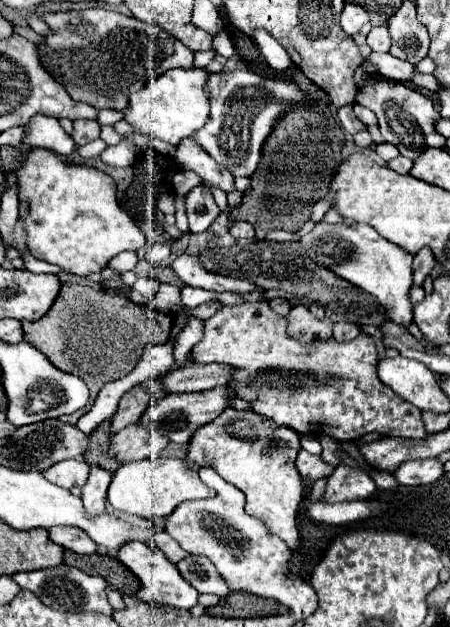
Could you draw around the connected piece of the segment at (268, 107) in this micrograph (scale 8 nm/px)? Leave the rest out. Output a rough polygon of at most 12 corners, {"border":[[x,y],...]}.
{"border":[[212,73],[210,119],[192,139],[234,177],[300,99],[294,83]]}

